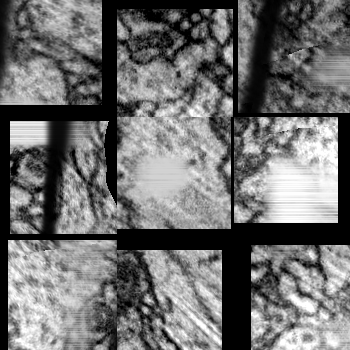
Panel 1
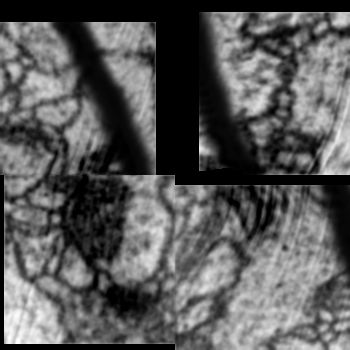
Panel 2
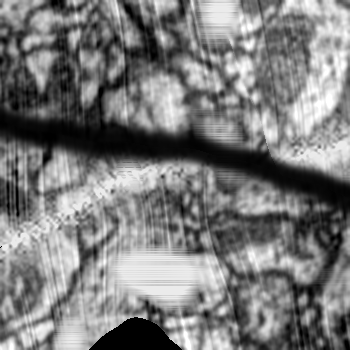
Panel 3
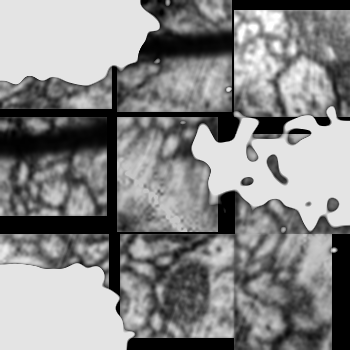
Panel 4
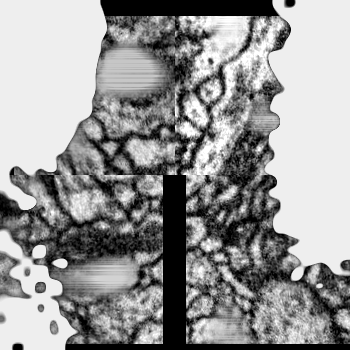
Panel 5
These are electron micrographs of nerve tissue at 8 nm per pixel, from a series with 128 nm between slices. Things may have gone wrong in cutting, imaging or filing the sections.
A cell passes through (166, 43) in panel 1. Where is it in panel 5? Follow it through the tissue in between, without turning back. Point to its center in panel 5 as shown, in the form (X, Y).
(244, 118)

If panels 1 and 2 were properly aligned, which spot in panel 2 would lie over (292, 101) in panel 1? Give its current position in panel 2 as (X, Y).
(288, 54)

